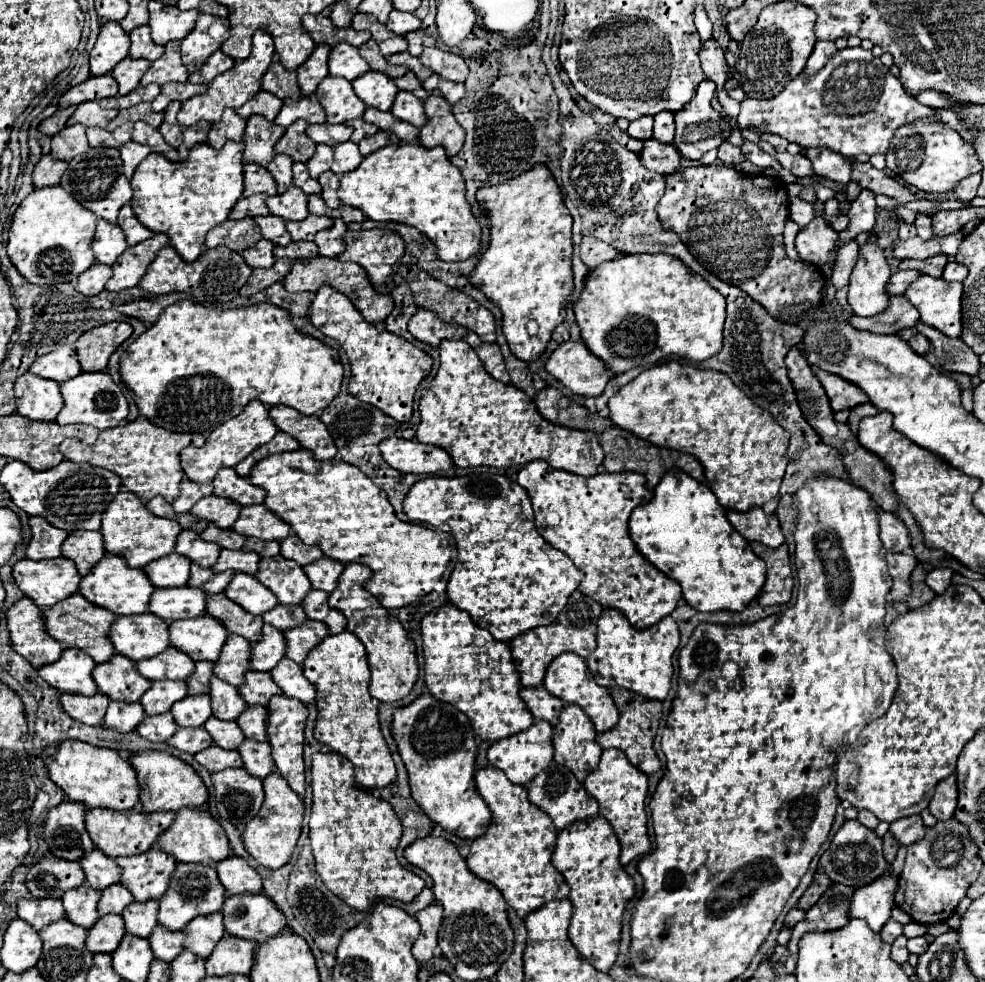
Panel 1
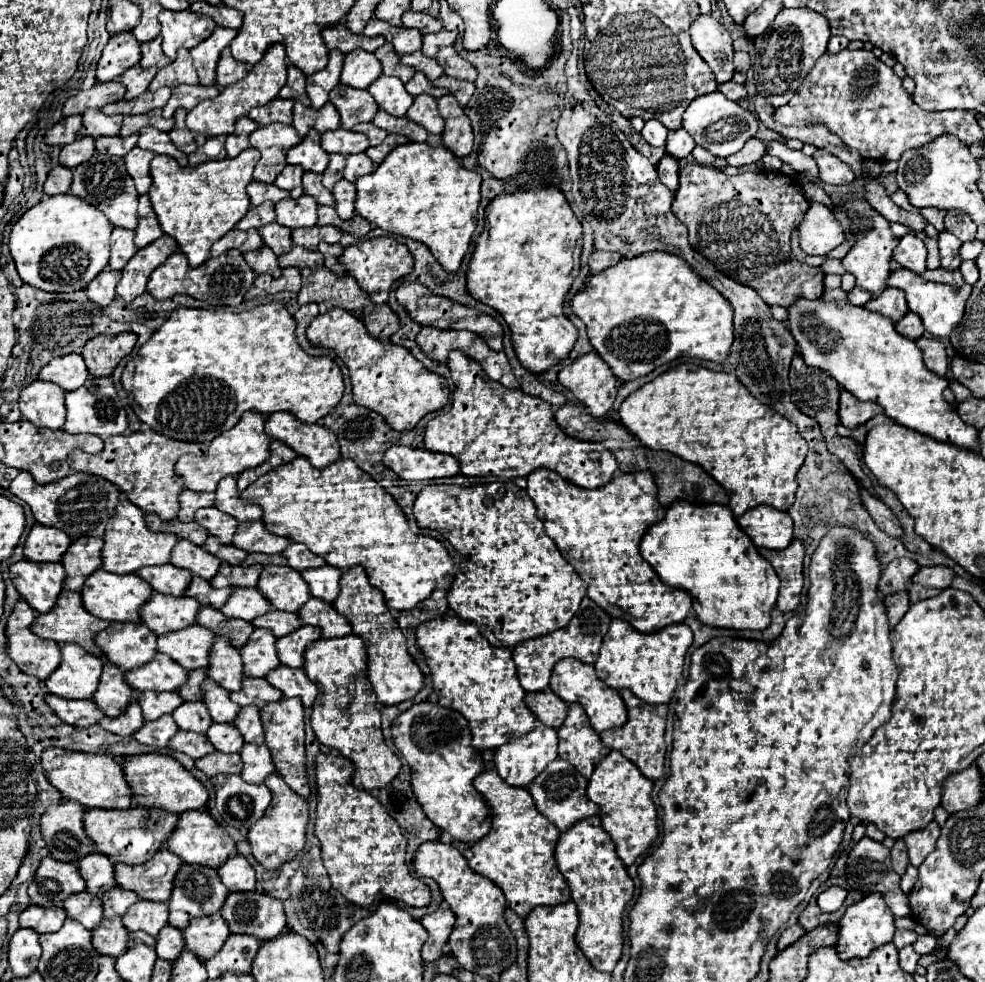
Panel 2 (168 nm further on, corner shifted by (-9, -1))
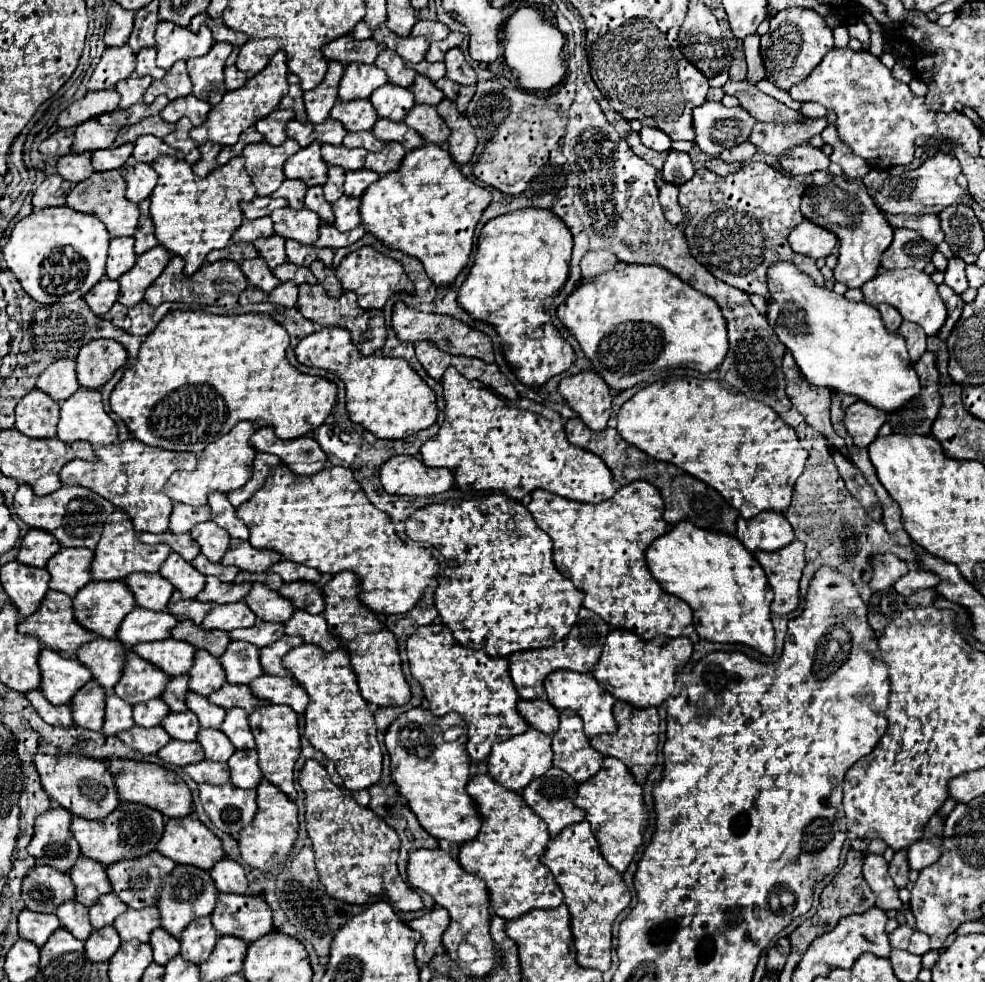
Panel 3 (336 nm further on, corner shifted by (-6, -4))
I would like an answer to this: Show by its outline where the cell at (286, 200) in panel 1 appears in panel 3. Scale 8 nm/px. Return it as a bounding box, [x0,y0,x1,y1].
[270,207,320,245]

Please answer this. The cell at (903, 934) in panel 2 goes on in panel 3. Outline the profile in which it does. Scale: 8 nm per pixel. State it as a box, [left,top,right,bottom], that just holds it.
[890,923,912,949]

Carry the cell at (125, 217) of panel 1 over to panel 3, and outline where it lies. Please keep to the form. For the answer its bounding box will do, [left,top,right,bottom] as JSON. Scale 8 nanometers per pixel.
[134,199,158,255]

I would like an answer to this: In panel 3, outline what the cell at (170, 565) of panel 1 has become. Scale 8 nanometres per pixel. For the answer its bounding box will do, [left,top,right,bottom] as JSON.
[124,573,174,611]

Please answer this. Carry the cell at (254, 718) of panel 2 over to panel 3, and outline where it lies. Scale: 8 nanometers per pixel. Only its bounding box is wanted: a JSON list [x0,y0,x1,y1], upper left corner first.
[220,709,254,749]

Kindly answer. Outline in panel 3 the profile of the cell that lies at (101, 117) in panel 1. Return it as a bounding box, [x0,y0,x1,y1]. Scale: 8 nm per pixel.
[72,119,120,153]

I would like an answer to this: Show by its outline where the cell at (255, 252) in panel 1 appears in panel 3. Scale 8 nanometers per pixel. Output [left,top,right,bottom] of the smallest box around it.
[240,257,278,291]

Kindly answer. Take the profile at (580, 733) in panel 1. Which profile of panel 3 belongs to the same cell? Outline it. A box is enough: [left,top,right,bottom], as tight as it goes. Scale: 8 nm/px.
[552,711,602,783]

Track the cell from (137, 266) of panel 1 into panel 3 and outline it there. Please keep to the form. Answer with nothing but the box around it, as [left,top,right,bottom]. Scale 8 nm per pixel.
[118,245,170,307]

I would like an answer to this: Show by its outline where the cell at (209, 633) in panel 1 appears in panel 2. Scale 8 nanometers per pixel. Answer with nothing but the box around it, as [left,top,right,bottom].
[157,626,215,670]

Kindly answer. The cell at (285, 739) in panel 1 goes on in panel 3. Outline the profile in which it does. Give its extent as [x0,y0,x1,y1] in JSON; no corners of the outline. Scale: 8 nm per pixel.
[248,705,300,799]

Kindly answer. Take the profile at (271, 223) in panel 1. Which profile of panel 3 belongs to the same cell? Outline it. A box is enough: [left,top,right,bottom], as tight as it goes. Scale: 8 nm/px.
[254,235,286,269]

